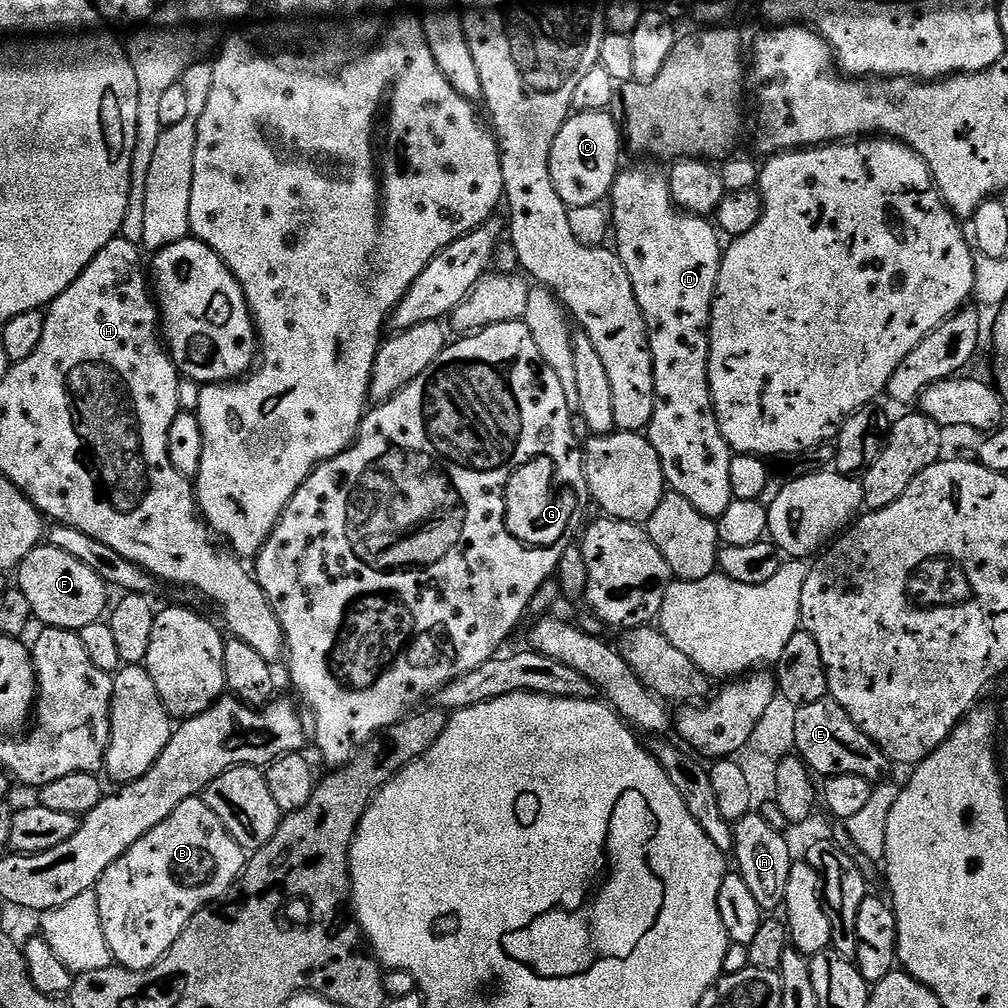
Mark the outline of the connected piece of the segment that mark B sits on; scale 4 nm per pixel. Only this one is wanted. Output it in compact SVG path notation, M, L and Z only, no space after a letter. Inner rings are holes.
M192 796L182 806L166 818L166 822L158 822L154 830L147 832L141 840L134 842L118 862L114 862L102 874L95 886L98 898L98 910L102 918L102 934L106 934L106 946L110 946L112 959L121 968L129 968L135 972L154 966L178 942L182 930L208 904L221 900L230 891L244 871L246 853L244 847L229 834L226 826L206 806L200 796Z

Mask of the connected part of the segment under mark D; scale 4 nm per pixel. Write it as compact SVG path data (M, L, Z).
M626 168L617 175L616 180L612 183L610 224L614 229L614 240L616 236L617 245L615 244L614 251L620 257L622 266L626 266L626 274L630 274L630 282L634 286L634 298L638 302L638 306L642 310L642 318L646 322L650 354L654 362L654 414L648 423L646 435L654 446L654 450L658 450L658 458L662 462L662 470L664 471L665 485L682 498L686 498L686 502L690 502L690 506L694 506L694 510L698 510L703 516L709 516L712 520L717 521L722 514L726 514L726 506L730 506L730 502L733 500L730 490L730 462L734 455L732 447L726 442L726 438L722 438L722 430L718 426L718 418L714 414L714 402L708 381L708 327L712 325L712 299L716 296L716 283L720 273L720 257L722 255L720 240L722 241L722 236L714 227L711 219L694 216L677 208L668 189L667 179L661 173L659 176L656 172L643 172L640 168Z

